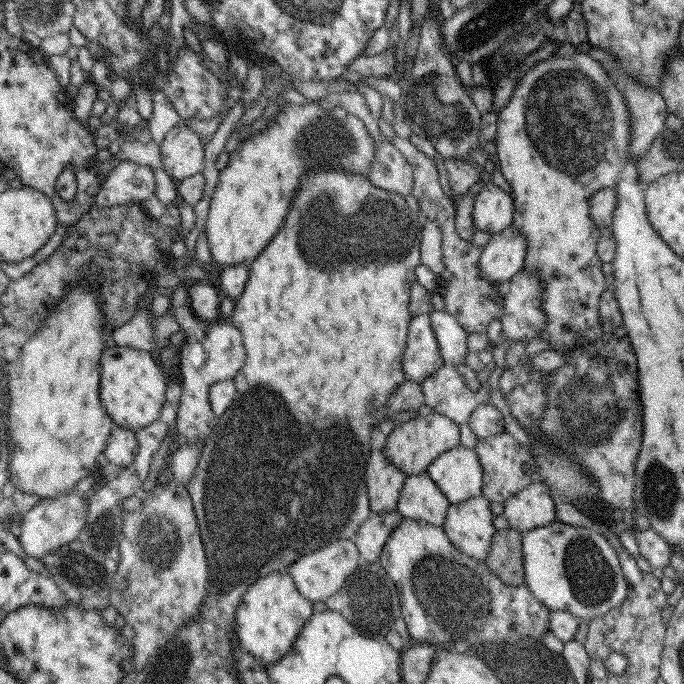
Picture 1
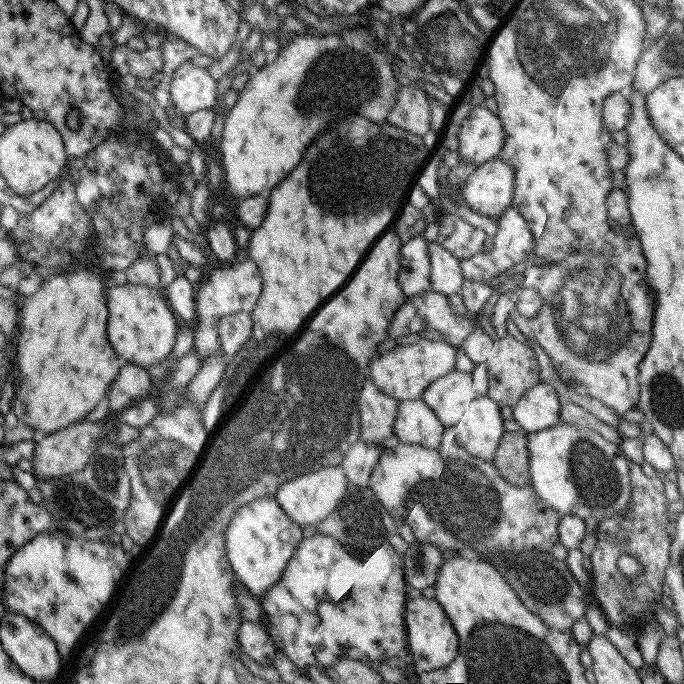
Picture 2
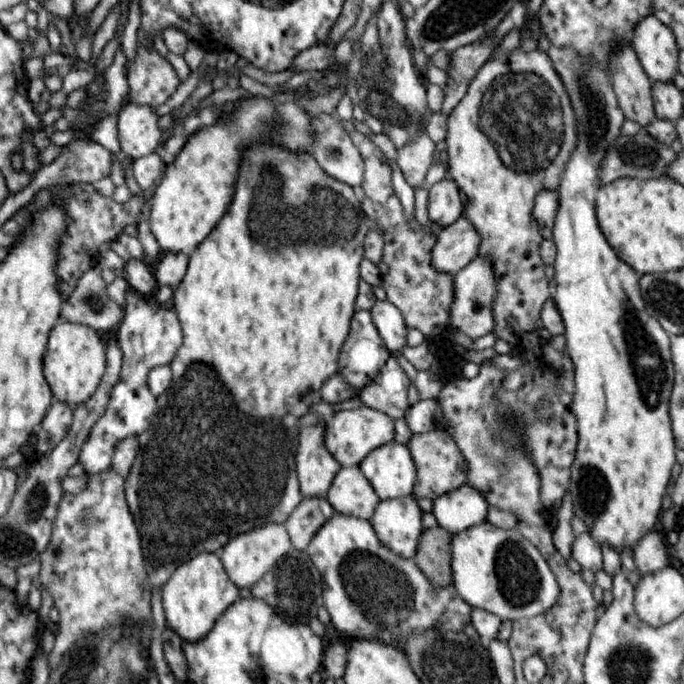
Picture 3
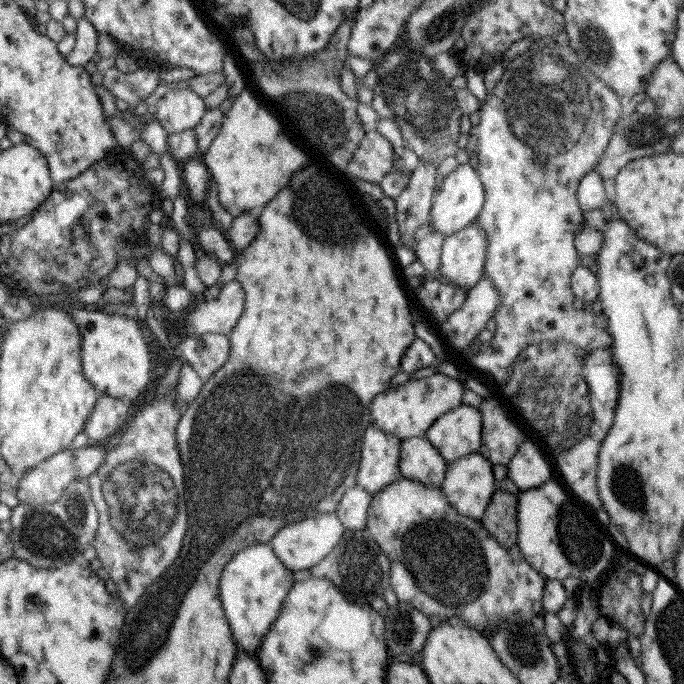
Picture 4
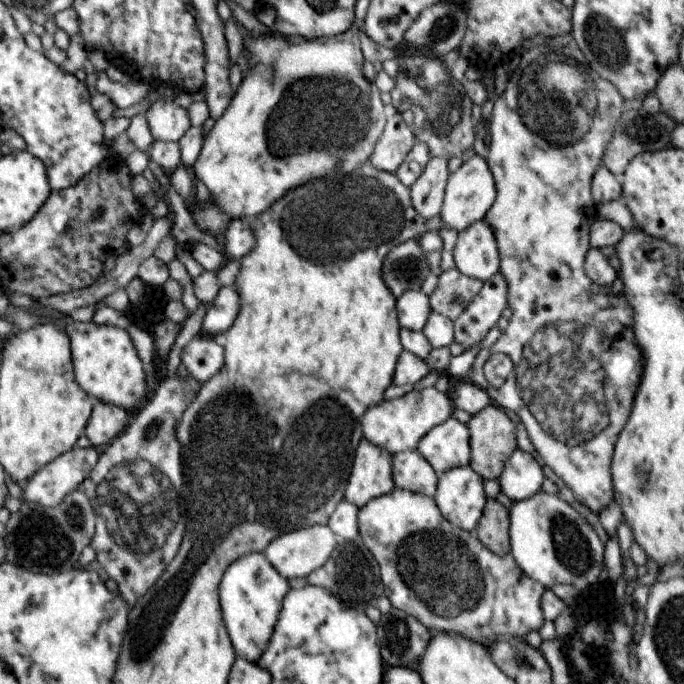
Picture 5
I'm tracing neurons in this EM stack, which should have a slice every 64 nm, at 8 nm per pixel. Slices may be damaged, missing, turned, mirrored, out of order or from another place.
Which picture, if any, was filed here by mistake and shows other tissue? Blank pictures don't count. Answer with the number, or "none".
none

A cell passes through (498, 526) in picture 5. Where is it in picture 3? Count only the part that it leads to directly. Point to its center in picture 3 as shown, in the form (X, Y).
(434, 558)

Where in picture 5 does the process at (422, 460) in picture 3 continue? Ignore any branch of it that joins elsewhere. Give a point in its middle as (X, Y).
(494, 438)

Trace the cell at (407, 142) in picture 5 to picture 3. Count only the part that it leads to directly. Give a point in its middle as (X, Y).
(334, 151)

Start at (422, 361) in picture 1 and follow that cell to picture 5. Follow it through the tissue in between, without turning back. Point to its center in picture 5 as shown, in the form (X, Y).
(413, 309)

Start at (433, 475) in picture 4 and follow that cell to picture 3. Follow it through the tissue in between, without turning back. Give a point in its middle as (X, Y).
(352, 495)

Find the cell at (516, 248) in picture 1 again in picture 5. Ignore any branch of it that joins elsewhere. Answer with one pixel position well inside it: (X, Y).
(477, 255)

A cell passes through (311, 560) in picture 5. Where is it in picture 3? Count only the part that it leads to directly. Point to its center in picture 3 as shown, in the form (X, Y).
(247, 559)

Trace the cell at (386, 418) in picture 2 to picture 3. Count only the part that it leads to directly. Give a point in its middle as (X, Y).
(317, 469)

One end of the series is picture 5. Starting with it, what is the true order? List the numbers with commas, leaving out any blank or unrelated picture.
5, 4, 2, 1, 3

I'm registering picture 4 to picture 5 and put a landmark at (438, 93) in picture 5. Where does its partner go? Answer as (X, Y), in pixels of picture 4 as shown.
(427, 102)

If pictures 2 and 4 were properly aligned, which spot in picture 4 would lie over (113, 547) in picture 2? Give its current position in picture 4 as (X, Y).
(76, 573)

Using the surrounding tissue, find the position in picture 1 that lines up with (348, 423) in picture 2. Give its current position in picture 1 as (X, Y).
(361, 502)

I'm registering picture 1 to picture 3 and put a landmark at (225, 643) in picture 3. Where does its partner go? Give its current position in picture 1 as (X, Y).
(299, 656)

